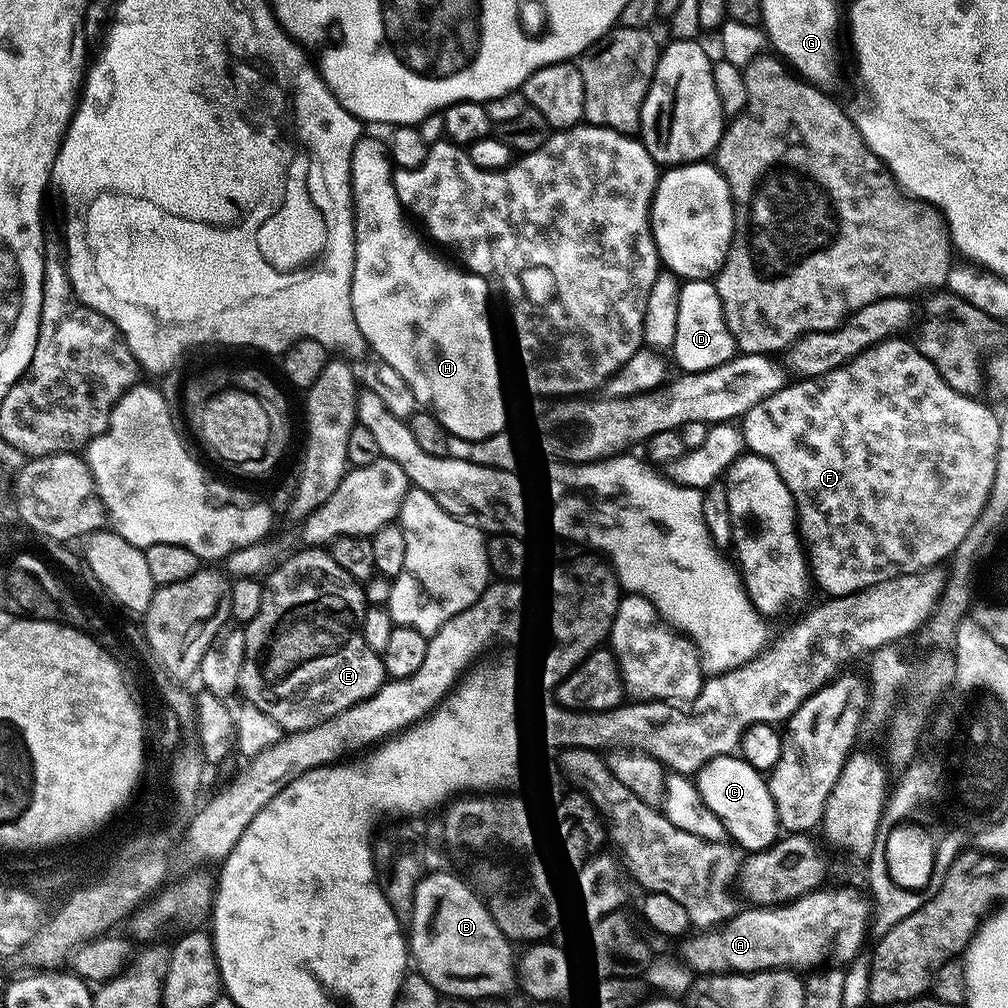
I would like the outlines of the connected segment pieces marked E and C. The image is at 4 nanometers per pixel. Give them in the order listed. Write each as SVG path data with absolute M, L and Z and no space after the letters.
M350 640L347 649L339 651L337 655L325 654L321 657L301 662L298 666L300 670L292 670L284 684L286 684L286 694L282 698L276 698L274 708L278 714L278 726L285 732L301 732L315 724L321 724L324 720L329 720L332 716L338 715L342 710L354 706L358 702L375 694L386 682L384 674L384 663L380 660L380 653L371 648L366 648L361 644L361 640Z
M743 755L720 756L706 762L706 766L695 773L694 783L706 806L723 821L727 833L741 849L760 852L776 843L782 829L768 781L765 773L752 766Z

